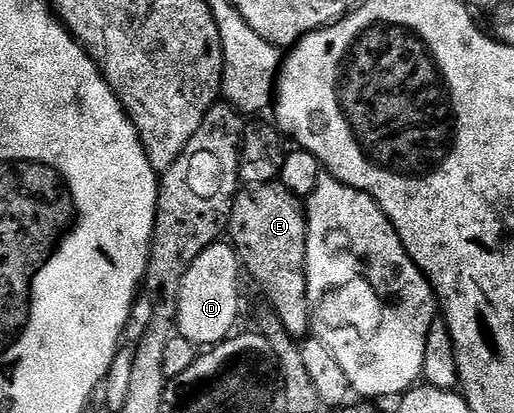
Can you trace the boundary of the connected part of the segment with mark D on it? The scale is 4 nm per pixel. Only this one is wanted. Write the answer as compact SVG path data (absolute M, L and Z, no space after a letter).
M229 242L213 243L184 273L178 298L177 334L192 341L199 349L209 349L235 334L238 323L238 271L240 260Z

